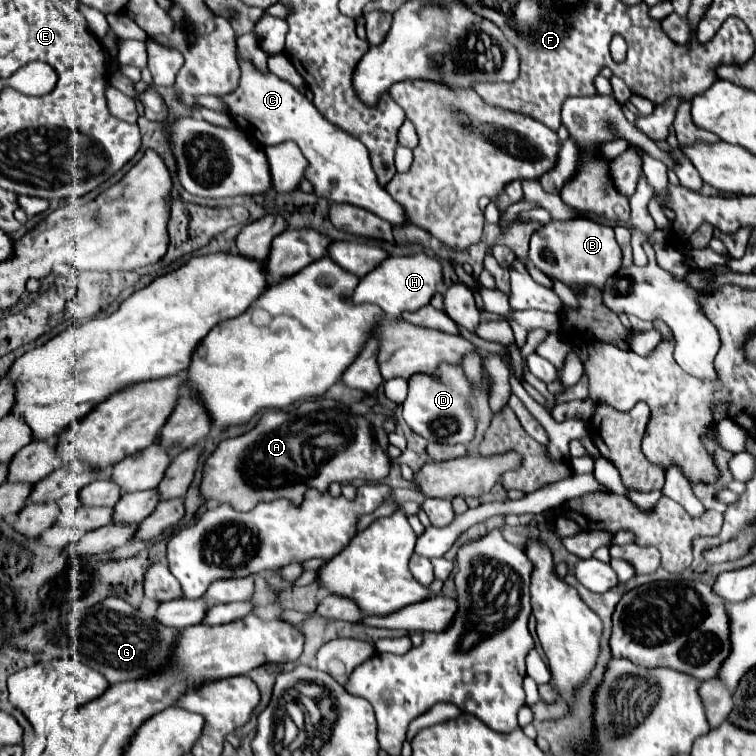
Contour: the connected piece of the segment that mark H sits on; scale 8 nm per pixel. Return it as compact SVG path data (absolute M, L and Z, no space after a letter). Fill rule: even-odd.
M419 252L413 256L399 256L399 258L385 258L375 270L365 274L357 288L351 294L355 304L375 304L379 306L389 320L399 318L403 312L419 310L421 306L429 304L431 296L437 290L437 282L441 282L441 264L435 258Z

